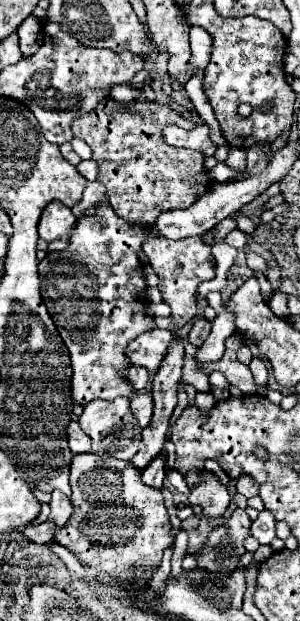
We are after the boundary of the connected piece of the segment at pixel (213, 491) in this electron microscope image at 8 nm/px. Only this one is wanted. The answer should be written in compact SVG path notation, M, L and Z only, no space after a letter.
M208 469L198 471L198 477L200 481L194 487L190 487L188 501L192 505L200 505L210 517L220 517L230 503L230 493L226 485L220 481L218 475L214 475Z

